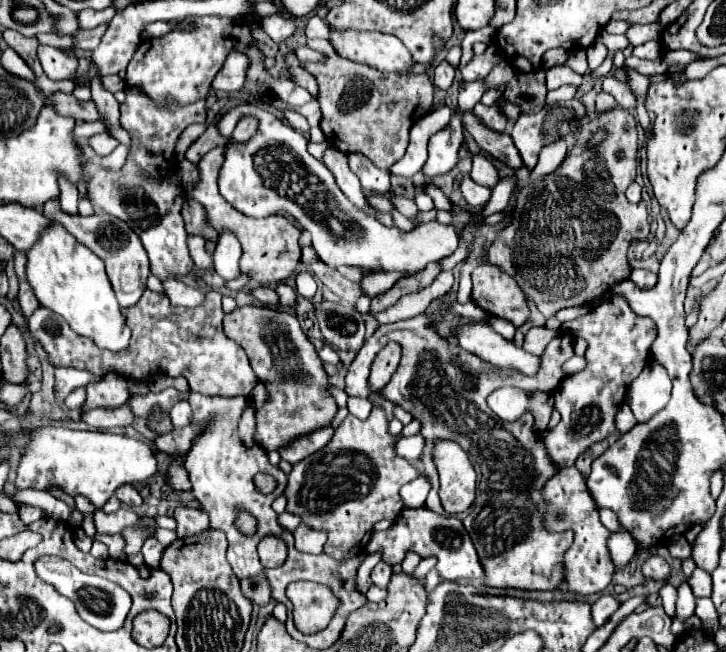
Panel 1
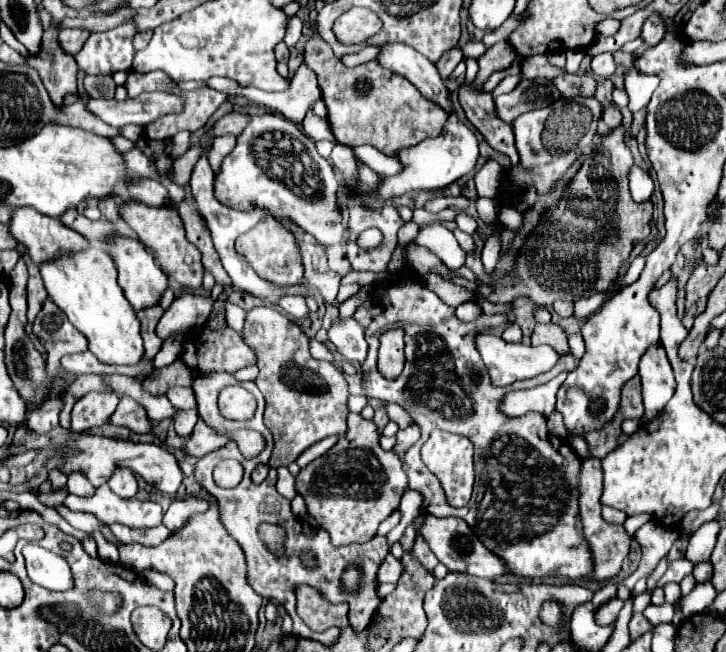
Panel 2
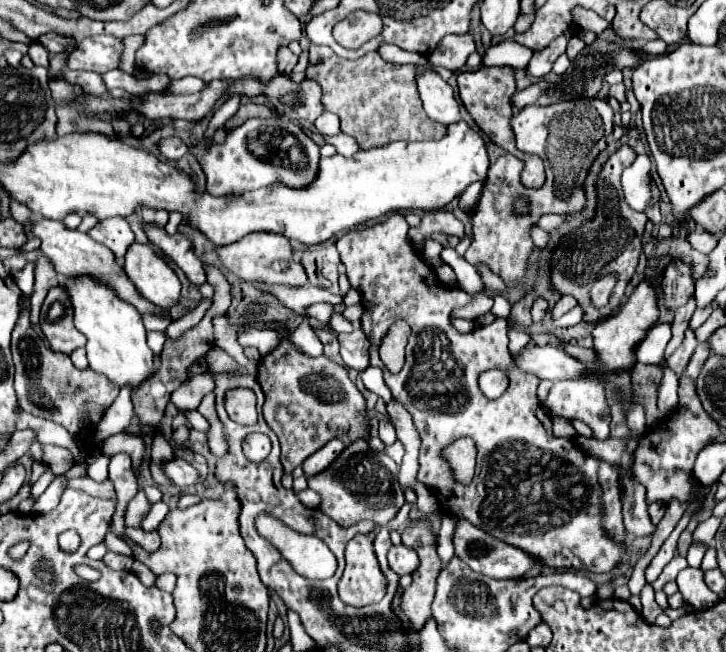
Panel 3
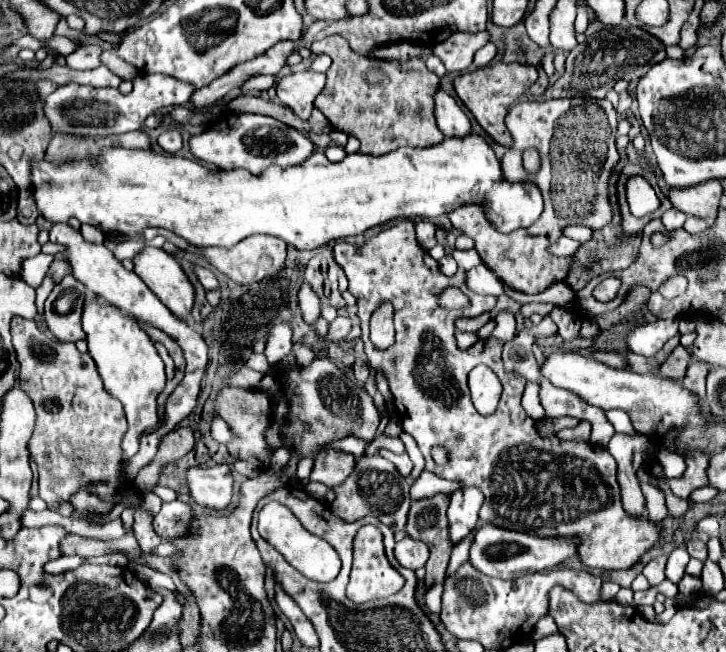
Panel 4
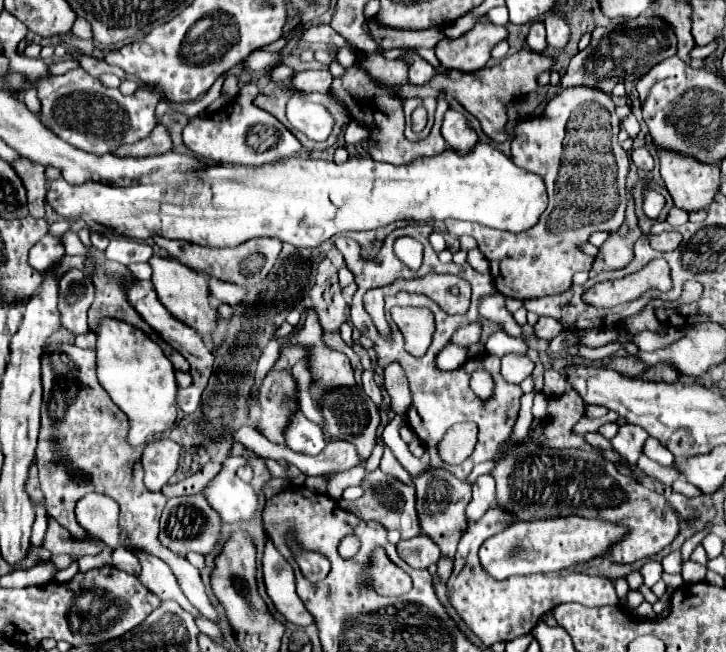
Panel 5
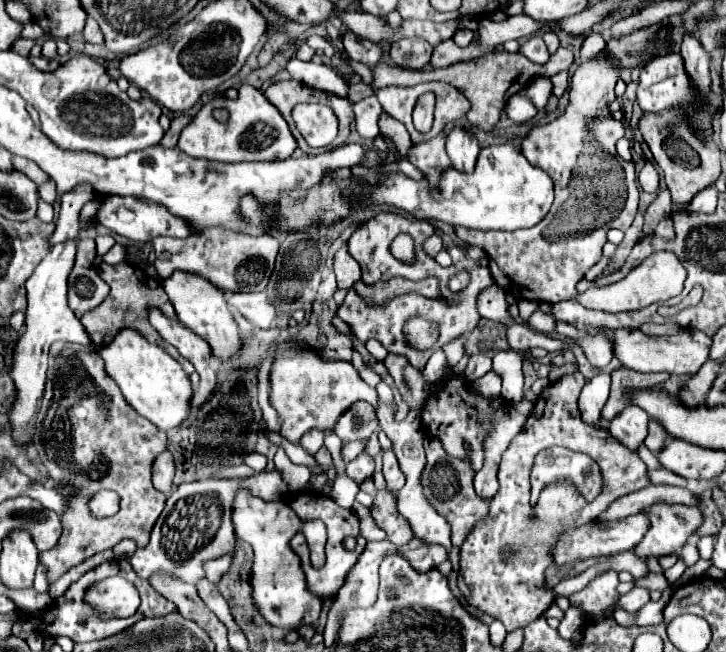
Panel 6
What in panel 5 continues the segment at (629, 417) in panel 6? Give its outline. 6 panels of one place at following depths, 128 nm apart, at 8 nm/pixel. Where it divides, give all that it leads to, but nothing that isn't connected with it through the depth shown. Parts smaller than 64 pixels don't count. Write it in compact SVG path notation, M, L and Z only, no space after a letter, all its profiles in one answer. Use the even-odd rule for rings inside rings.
M622 424L618 428L618 434L610 440L610 444L618 454L622 454L630 464L634 464L642 454L642 446L646 438L648 432L644 432L644 428L634 424Z

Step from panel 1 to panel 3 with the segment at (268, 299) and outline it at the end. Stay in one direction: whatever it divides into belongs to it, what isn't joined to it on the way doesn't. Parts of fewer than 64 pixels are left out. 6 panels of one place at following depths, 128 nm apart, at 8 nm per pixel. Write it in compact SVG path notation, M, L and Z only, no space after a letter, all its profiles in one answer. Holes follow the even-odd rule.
M326 302L314 304L314 306L308 310L308 316L310 316L310 318L316 318L320 324L328 324L330 318L332 318L332 314L334 314L334 306L332 306L332 304L326 304Z

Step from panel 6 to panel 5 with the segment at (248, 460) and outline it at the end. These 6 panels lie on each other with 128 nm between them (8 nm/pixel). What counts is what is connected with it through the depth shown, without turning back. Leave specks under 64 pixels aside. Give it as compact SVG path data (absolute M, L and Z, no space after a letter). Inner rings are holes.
M230 456L224 462L220 474L202 490L212 508L228 524L236 524L240 520L254 520L262 514L258 494L252 490L250 484L242 482L236 475L237 469L246 464L248 458ZM264 534L264 554L262 554L262 574L266 594L270 596L274 608L292 624L308 626L314 622L312 614L306 610L296 594L296 580L292 566L274 548L268 534Z

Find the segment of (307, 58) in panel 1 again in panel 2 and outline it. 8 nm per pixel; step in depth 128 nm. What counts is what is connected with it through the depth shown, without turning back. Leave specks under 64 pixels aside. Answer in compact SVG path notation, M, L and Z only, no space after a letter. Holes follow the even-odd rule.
M306 64L298 68L298 72L290 80L290 88L286 88L284 92L262 92L258 88L240 86L228 78L212 78L206 82L206 86L228 92L232 96L250 98L252 102L258 102L268 108L278 108L294 122L302 122L310 108L310 102L314 102L314 98L320 96L316 76L306 68Z

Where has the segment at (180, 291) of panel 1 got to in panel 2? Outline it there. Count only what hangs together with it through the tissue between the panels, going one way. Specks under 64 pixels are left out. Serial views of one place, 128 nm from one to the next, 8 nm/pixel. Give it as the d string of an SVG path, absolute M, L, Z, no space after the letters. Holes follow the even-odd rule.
M182 294L172 302L156 326L156 334L164 340L174 332L190 332L200 328L212 312L212 300L208 296Z

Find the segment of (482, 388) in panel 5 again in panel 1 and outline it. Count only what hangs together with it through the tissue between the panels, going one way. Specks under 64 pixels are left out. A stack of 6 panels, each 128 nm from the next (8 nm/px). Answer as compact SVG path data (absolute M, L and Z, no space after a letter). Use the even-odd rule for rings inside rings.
M470 324L456 328L458 342L464 350L480 356L496 368L518 370L526 376L534 376L540 368L540 356L514 346L514 342L502 338L494 328L484 324Z

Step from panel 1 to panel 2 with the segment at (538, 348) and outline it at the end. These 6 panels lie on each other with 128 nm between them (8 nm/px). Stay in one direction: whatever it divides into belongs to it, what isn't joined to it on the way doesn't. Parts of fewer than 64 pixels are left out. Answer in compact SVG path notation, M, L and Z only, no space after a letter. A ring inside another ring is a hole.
M536 324L534 334L532 334L532 344L540 346L540 344L548 344L554 350L558 350L560 354L570 352L568 342L566 342L566 334L560 326L556 324Z

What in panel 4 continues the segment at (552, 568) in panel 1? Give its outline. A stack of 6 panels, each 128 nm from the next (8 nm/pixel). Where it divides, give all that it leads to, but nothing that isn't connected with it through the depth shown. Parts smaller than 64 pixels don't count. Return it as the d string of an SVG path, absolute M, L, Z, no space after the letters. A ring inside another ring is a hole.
M402 220L388 230L366 240L364 246L352 246L348 242L338 242L334 246L334 258L342 266L348 276L348 290L356 296L358 312L362 326L362 340L364 352L368 356L368 364L374 370L382 370L384 378L388 380L390 392L394 396L394 406L398 410L398 418L402 430L414 436L418 448L424 454L426 470L438 474L446 480L462 480L464 486L476 486L486 494L486 502L480 510L480 520L492 522L502 528L520 530L520 532L534 532L538 536L580 536L582 546L578 554L582 562L590 568L600 570L622 570L632 568L644 552L656 546L660 538L660 522L652 522L648 516L628 516L624 512L620 500L620 484L616 480L616 462L612 460L606 448L594 446L592 442L564 442L556 436L542 438L536 430L536 420L532 420L522 408L522 394L526 386L526 378L514 376L504 372L500 354L502 346L494 340L478 340L466 352L456 348L454 340L454 320L458 314L484 314L496 306L496 296L482 296L474 294L466 288L466 272L458 270L454 276L444 276L438 270L438 262L418 244L416 230L412 220ZM442 286L458 286L468 298L470 308L466 310L442 310L436 302L436 294L442 292ZM390 300L394 304L394 326L396 326L396 344L388 350L376 350L368 338L368 322L374 308ZM478 364L492 366L492 370L500 370L500 382L504 386L502 398L498 402L496 412L482 416L476 412L470 400L470 388L466 384L468 372ZM432 446L446 446L450 448L450 464L438 466L430 458Z

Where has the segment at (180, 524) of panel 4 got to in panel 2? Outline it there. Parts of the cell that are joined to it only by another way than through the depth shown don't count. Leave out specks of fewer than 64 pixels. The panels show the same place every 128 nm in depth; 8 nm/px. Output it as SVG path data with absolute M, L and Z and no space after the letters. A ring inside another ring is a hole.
M108 484L96 488L94 496L70 494L64 506L78 512L88 512L98 516L102 522L120 522L130 528L152 528L162 524L162 506L158 502L138 502L118 498Z

